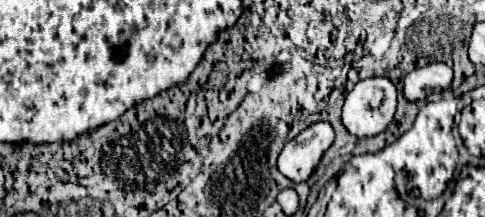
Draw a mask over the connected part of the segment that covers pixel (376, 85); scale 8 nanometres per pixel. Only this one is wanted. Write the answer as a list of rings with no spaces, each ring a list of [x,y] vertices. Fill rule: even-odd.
[[[388,78],[360,80],[346,96],[342,124],[356,138],[378,136],[396,112],[396,88]]]

